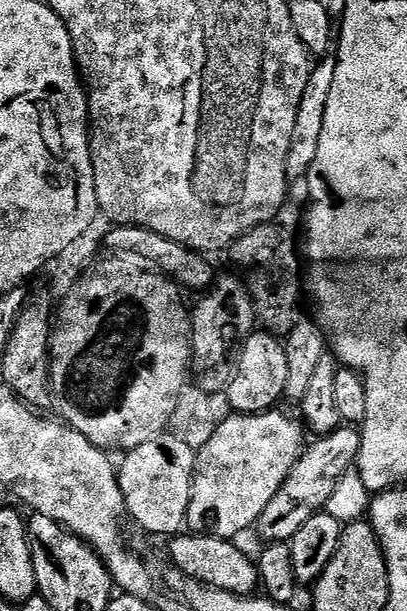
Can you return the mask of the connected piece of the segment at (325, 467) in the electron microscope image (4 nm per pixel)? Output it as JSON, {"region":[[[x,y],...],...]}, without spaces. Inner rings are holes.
{"region":[[[341,426],[327,436],[315,439],[315,444],[303,451],[296,466],[292,466],[284,486],[276,490],[276,498],[268,502],[256,525],[256,532],[263,536],[267,545],[291,541],[313,515],[325,509],[341,476],[357,461],[361,438],[362,433],[357,427]]]}

